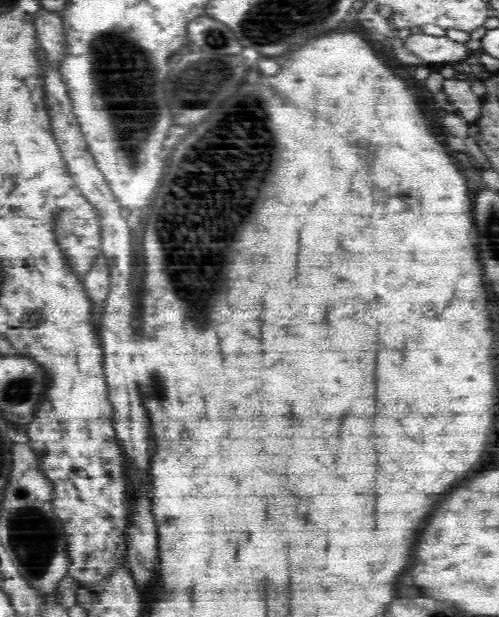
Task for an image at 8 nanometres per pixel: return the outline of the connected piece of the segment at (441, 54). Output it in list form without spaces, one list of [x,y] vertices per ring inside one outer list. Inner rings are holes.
[[[405,34],[404,42],[406,47],[416,52],[416,55],[421,57],[424,62],[436,64],[436,67],[446,63],[462,62],[478,53],[465,42],[456,42],[447,35]],[[406,36],[410,36],[410,38],[406,38]]]

